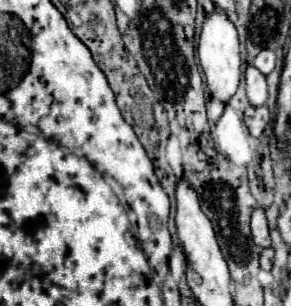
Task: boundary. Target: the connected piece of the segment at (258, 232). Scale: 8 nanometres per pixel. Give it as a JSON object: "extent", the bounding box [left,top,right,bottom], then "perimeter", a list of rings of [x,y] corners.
{"extent":[252,209,270,247],"perimeter":[[[256,209],[252,213],[252,237],[256,245],[270,247],[270,233],[268,233],[268,221],[264,215],[264,209]]]}

